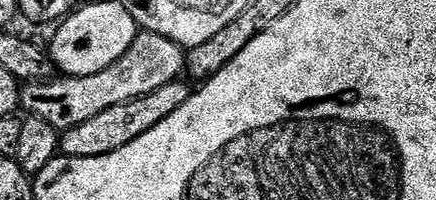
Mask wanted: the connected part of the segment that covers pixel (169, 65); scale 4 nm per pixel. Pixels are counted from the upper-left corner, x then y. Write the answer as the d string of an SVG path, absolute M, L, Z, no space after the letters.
M139 31L132 46L128 46L128 54L112 62L108 70L100 70L100 74L59 75L57 78L26 84L22 89L21 111L36 118L44 118L44 122L59 130L80 126L80 122L96 118L96 114L101 114L103 110L120 106L120 102L144 98L144 94L152 94L152 90L160 90L160 86L168 86L179 79L186 72L187 55L187 49L172 42L172 38L164 38L164 34L155 32Z

